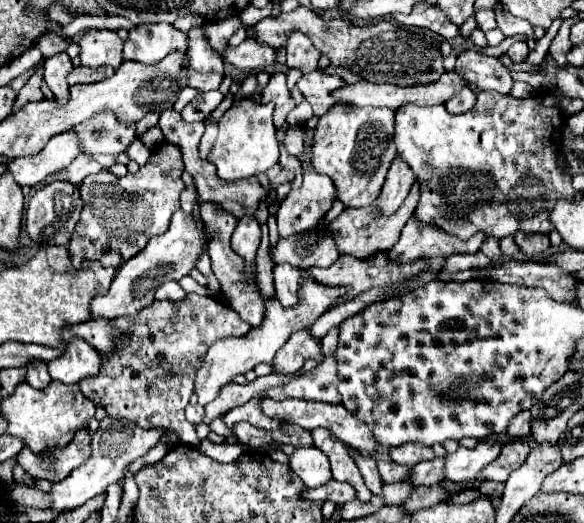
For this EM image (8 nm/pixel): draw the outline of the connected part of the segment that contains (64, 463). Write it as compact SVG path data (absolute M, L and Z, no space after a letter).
M84 428L76 432L68 446L46 450L44 454L32 454L32 450L24 446L18 454L18 464L32 478L46 478L50 482L58 482L60 478L68 476L76 466L84 464L90 452L90 434Z

